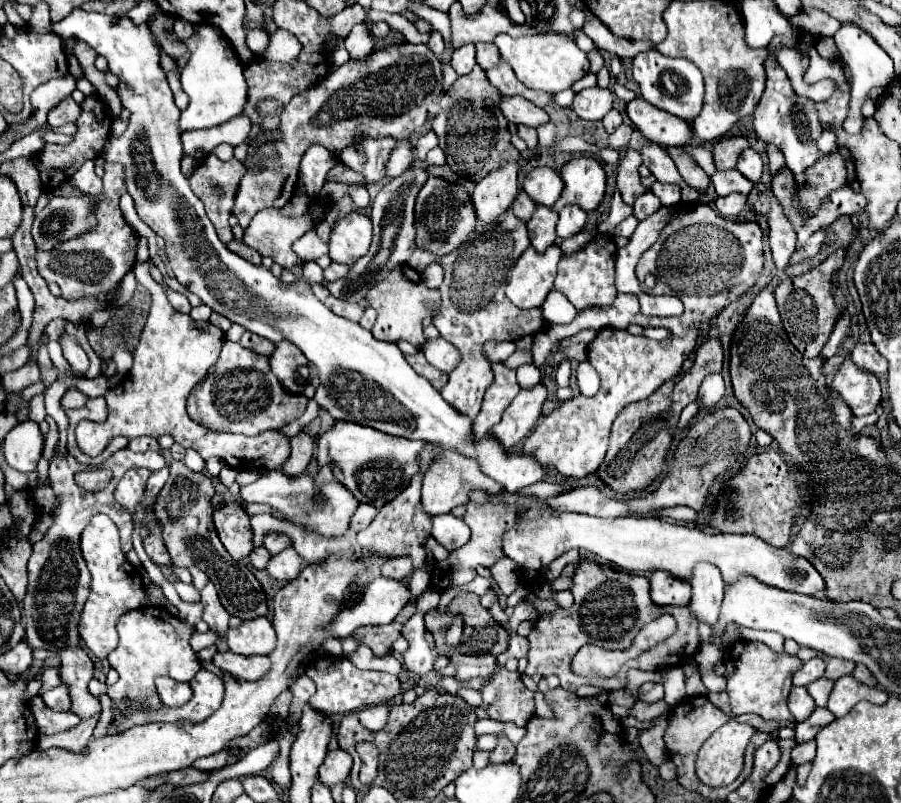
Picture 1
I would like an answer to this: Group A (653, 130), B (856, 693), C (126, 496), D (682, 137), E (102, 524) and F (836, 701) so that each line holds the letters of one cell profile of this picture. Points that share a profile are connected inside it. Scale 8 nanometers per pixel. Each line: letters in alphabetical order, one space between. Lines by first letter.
A D
B F
C
E

